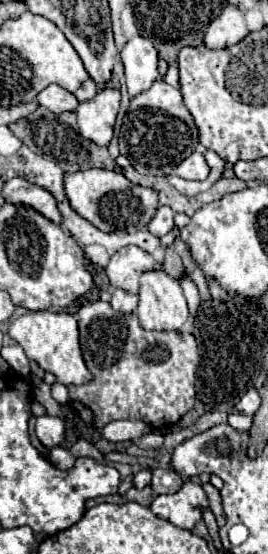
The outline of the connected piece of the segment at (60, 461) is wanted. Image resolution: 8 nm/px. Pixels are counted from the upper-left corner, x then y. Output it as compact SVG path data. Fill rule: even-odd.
M56 446L56 448L52 448L52 450L50 450L50 462L52 462L54 466L58 466L60 470L70 470L70 468L74 466L76 458L74 458L68 450L64 450L64 448Z

